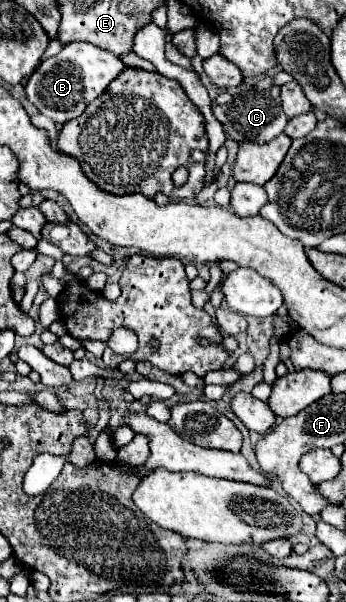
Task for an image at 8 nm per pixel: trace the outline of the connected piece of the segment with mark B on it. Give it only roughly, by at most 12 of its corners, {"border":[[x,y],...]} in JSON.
{"border":[[90,43],[40,63],[26,97],[56,123],[78,117],[126,65]]}

